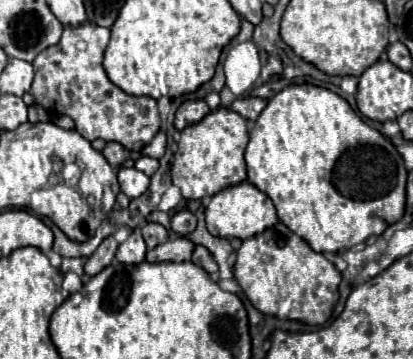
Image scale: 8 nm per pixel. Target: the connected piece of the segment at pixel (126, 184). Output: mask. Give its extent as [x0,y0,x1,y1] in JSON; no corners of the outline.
[119,167,149,199]

